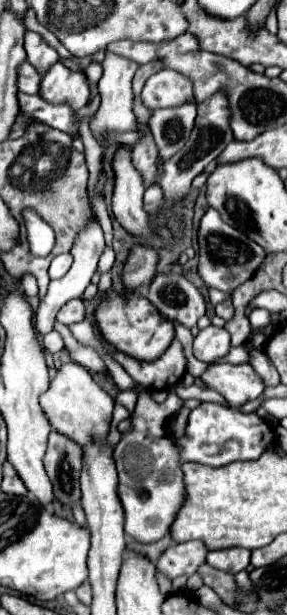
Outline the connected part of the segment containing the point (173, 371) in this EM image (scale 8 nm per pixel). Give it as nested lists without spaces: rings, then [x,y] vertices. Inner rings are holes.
[[[177,338],[169,344],[163,356],[153,362],[141,362],[123,352],[113,352],[111,356],[125,368],[125,372],[135,382],[151,390],[165,390],[173,386],[185,374],[185,366],[187,366],[187,360],[181,350],[181,342]]]

